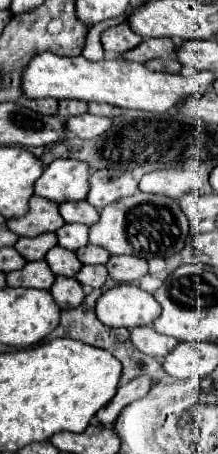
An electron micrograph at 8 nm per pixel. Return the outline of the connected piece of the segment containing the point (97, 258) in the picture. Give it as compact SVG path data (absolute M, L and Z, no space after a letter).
M86 244L82 250L76 252L76 256L82 264L106 264L110 258L108 250L100 248L100 246L92 246L92 244Z

